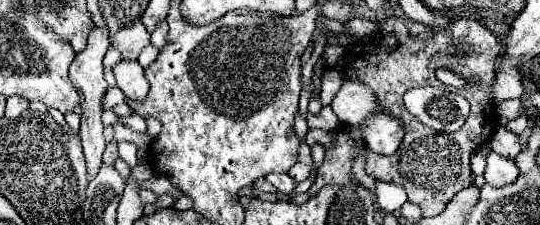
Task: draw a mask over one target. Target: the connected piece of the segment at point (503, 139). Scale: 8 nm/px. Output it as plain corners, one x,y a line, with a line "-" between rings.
503,125
497,127
497,131
493,131
493,135
489,137
489,147
491,147
491,151
495,151
499,155
505,155
509,159
515,159
515,155
521,151
519,137

